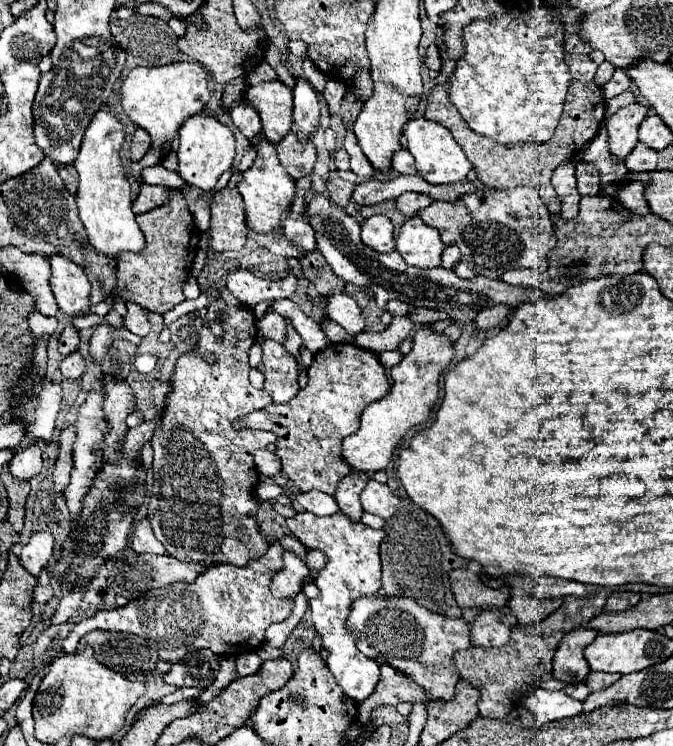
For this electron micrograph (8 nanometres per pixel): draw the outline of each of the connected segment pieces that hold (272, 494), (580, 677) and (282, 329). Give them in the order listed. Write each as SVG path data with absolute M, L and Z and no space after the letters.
M266 478L256 487L256 494L260 499L269 501L271 499L276 499L280 495L284 494L284 491L281 487L276 485L272 479Z
M576 628L568 632L554 656L554 678L566 684L580 684L590 672L590 664L584 658L584 648L598 636L592 628Z
M268 312L264 318L260 318L256 322L256 328L262 336L270 338L270 340L276 340L276 342L284 342L284 336L286 336L286 320L280 316L280 314L274 314L274 312Z

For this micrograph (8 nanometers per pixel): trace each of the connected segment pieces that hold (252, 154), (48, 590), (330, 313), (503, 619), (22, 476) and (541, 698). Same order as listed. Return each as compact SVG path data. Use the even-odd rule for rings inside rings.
M248 144L244 156L242 156L240 164L238 164L238 170L240 170L240 172L246 172L246 170L254 164L254 160L256 160L256 148L254 148L254 144Z
M42 572L42 578L38 580L36 588L34 588L34 600L46 604L52 598L52 586L50 586L50 578L46 572Z
M336 294L336 296L328 298L326 316L330 320L334 320L336 324L340 324L352 336L366 328L366 320L362 316L362 310L354 302L354 298L350 298L346 294Z
M498 608L482 610L472 622L472 644L474 646L504 646L510 638L510 618L502 614Z
M30 444L28 448L16 450L10 462L10 472L18 480L30 480L40 472L40 468L42 468L42 454L38 444Z
M536 688L530 690L528 696L520 698L522 706L528 706L530 712L534 714L537 726L548 724L552 720L558 718L568 718L568 716L576 716L582 710L582 704L574 698L570 698L564 692L548 692L544 688Z

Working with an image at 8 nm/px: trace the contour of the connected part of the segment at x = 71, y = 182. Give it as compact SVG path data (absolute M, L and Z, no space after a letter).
M66 166L64 170L60 170L60 178L64 180L66 188L76 194L76 188L78 188L78 174L76 174L76 168L74 166Z

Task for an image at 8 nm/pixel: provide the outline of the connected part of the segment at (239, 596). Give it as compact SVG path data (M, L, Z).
M272 542L268 552L258 558L256 562L250 562L250 566L246 568L236 568L232 564L210 564L208 570L194 582L194 584L186 584L186 582L176 582L176 586L166 586L164 590L152 590L146 596L140 596L132 602L128 602L122 608L114 608L114 610L102 610L92 618L86 618L82 622L78 622L70 634L64 638L62 644L62 654L72 654L78 646L78 640L92 632L92 630L114 630L114 632L130 632L136 634L144 640L148 640L154 650L158 652L158 656L162 660L168 662L178 662L180 658L184 658L190 646L192 648L208 648L212 650L216 656L232 654L236 656L240 652L249 652L259 648L264 644L264 632L272 622L280 622L284 618L288 618L288 614L292 612L292 602L290 600L278 600L272 598L270 594L270 582L274 578L274 574L278 570L284 568L282 564L282 546L280 542Z

